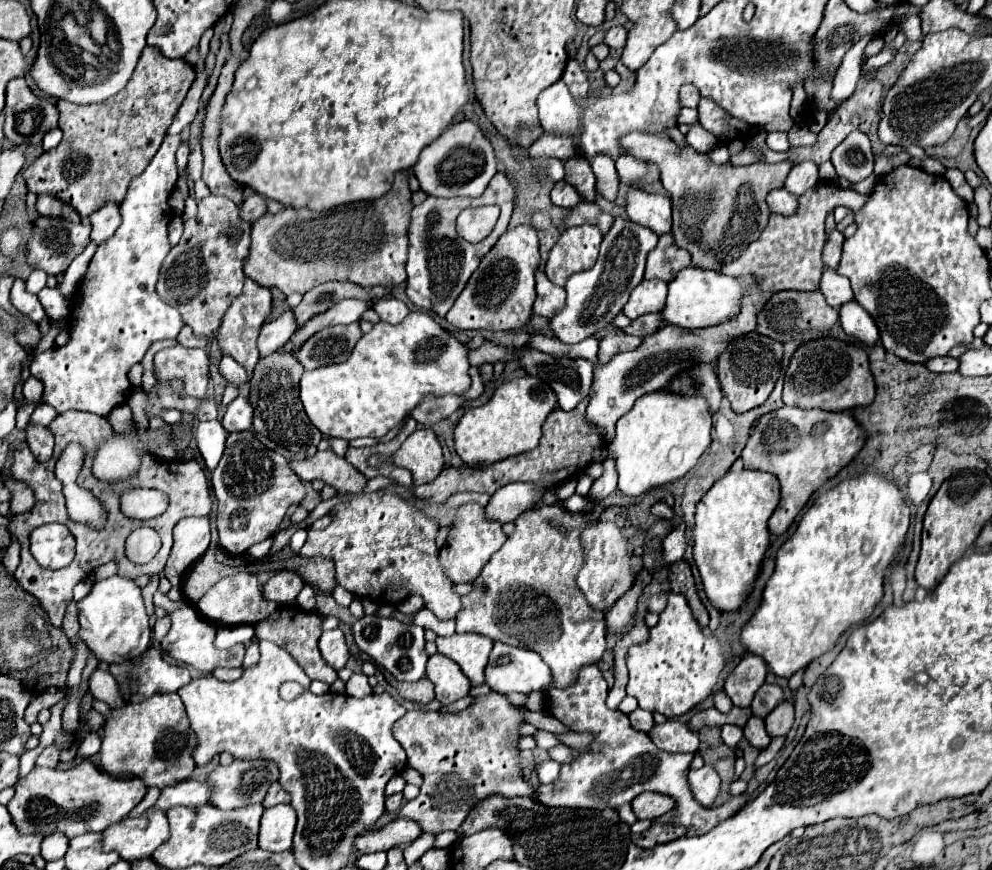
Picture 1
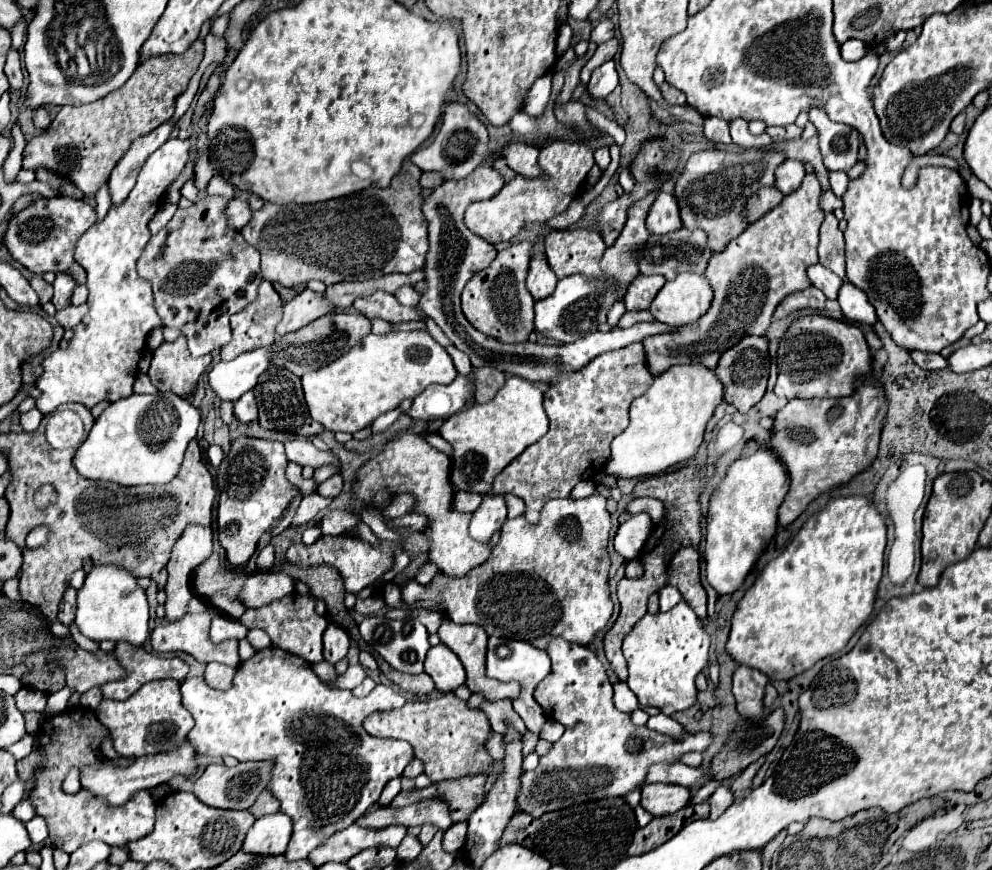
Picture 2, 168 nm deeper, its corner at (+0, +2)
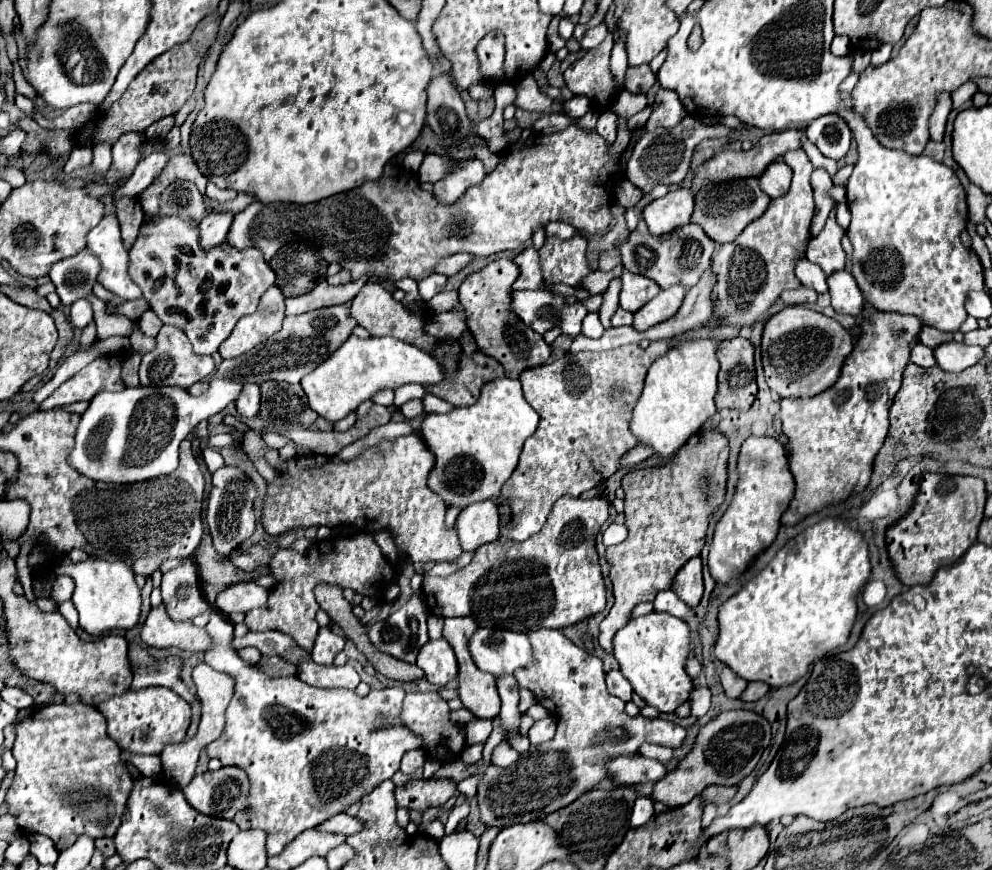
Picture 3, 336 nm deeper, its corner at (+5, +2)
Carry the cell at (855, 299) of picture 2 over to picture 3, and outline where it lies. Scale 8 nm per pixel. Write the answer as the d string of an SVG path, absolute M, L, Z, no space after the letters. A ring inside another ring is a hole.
M842 269L838 275L828 277L830 297L832 297L832 309L836 313L848 313L848 315L860 315L864 307L864 297L860 287L854 283L854 277L850 271Z

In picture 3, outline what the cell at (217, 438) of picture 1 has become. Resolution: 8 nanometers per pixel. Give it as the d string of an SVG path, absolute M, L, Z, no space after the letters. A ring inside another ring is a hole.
M212 447L204 449L204 451L202 451L202 455L204 455L206 467L208 467L208 471L210 471L210 473L218 471L218 469L224 465L224 459L222 459L222 455L220 455L216 449L212 449Z

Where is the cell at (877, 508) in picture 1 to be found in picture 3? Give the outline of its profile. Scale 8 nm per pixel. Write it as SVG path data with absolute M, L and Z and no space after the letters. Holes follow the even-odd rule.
M832 517L816 523L814 527L808 527L804 529L800 535L796 535L794 539L790 539L778 553L776 557L754 577L750 579L736 595L732 595L728 601L724 601L718 609L718 639L716 639L716 645L714 645L714 655L718 661L722 661L724 665L728 665L734 673L738 673L742 679L746 681L764 681L766 685L770 687L784 687L784 685L792 685L794 681L798 681L806 671L808 667L812 665L814 659L820 659L824 657L826 653L830 653L832 649L836 647L842 647L846 641L848 641L848 635L850 635L850 629L856 621L856 597L860 593L860 589L864 587L864 583L868 581L870 577L870 559L868 559L868 547L862 539L860 533L852 531L848 523L842 523L842 521L836 521Z

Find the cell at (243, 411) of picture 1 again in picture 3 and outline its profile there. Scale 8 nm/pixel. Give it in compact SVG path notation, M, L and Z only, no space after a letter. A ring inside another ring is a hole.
M244 385L242 395L236 401L236 409L240 417L256 417L260 411L260 387Z

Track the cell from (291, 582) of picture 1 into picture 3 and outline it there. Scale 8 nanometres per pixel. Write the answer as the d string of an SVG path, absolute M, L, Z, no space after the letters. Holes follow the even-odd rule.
M236 583L226 587L216 597L216 607L224 613L246 613L262 607L268 601L268 589L254 583Z

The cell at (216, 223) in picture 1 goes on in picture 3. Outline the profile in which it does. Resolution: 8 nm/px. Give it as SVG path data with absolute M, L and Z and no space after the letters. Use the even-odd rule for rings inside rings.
M164 217L140 229L130 249L128 275L142 289L150 309L164 323L180 327L200 355L216 353L238 319L254 313L260 295L276 281L258 249L236 251L230 245L220 245L204 253L198 243L198 225L178 217Z

